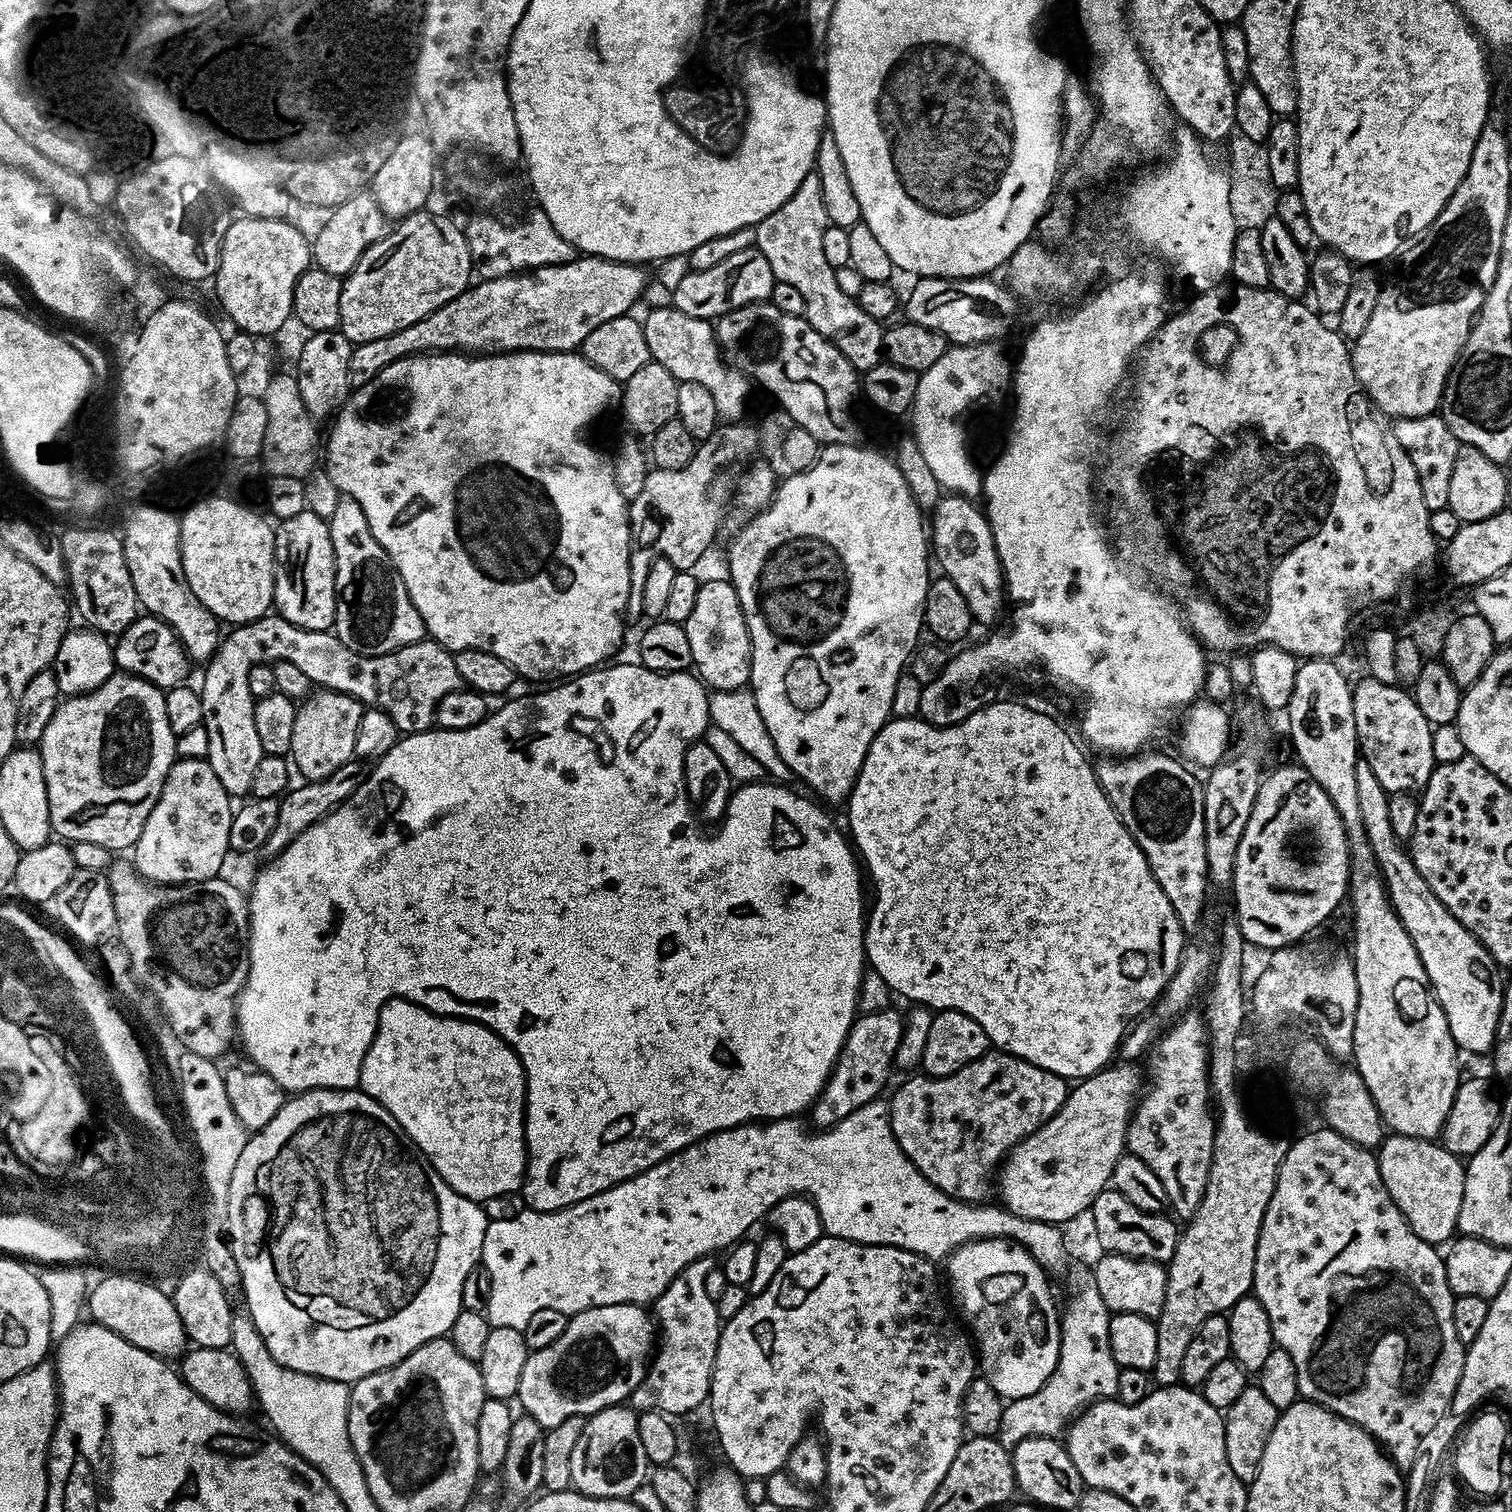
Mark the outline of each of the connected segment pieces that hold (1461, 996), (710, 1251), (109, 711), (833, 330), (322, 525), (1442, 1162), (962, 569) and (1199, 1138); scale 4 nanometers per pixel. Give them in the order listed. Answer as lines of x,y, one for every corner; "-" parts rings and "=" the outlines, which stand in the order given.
1363,758
1355,762
1355,777
1363,829
1366,830
1372,856
1380,868
1392,911
1414,942
1419,960
1426,970
1429,987
1446,1014
1447,1025
1450,1026
1457,1049
1463,1053
1485,1055
1495,1044
1497,1020
1501,1014
1504,997
1501,969
1492,955
1477,942
1476,936
1446,910
1429,883
1418,874
1411,855
1405,847
1403,850
1400,846
1400,838
1394,834
1393,826
1390,825
1389,795
=
880,1098
871,1100
866,1106
854,1110
854,1114
842,1118
842,1122
838,1122
833,1128
811,1130
812,1132
807,1132
799,1124
801,1121
796,1118
753,1122
750,1124
739,1124
733,1128
722,1128
720,1131
710,1134
706,1138
702,1138
697,1144
686,1146
681,1152
675,1152
673,1156
668,1156
662,1162
650,1166
650,1170
639,1172
634,1178
623,1180
623,1182
614,1185
610,1190
594,1194
582,1202
571,1204
568,1208
563,1208
557,1212
523,1210
524,1212
518,1213
517,1216
508,1216
505,1220
496,1220
496,1218
489,1219
488,1229
484,1235
484,1245
482,1246
482,1266
490,1274
490,1302
488,1303
486,1313
489,1325
492,1328
518,1328
523,1330
526,1322
530,1322
531,1316
537,1310
562,1310
569,1314
575,1314
582,1310
590,1310
594,1306
610,1306
611,1304
651,1305
662,1294
662,1290
666,1290
666,1286
670,1286
670,1282
674,1282
676,1275
686,1266
690,1266
690,1262
694,1262
703,1256
712,1256
716,1254
719,1248
721,1250
731,1248
741,1237
748,1234
748,1231
759,1220
763,1221
775,1204
782,1202
787,1196
802,1196
807,1197
809,1200
814,1200
818,1214
822,1218
822,1226
827,1235
837,1236
843,1240
853,1240
859,1244
885,1244
886,1246
894,1246
895,1248
901,1248
907,1252
924,1256
933,1262
947,1261
952,1253
959,1250
969,1240
982,1240
985,1236
1006,1236
1015,1238
1019,1243
1023,1244
1032,1253
1032,1257
1044,1267
1044,1271
1053,1277
1062,1275
1068,1268
1066,1280
1072,1292
1061,1313
1059,1360
1055,1364
1055,1369
1052,1371
1050,1378
1034,1394
1026,1395
1025,1398
1011,1400
1005,1405
1002,1420
999,1422
997,1439
1004,1449
1012,1451
1016,1448
1018,1442
1024,1440
1026,1437
1057,1437
1077,1413
1083,1411
1084,1408
1096,1400
1113,1399
1118,1390
1118,1374
1121,1368
1114,1362
1113,1351
1110,1350
1110,1320
1112,1313
1102,1300
1102,1296
1098,1291
1097,1282
1094,1280
1092,1269
1089,1268
1089,1265
1086,1266
1078,1260
1072,1261
1068,1266
1068,1248
1064,1245
1063,1234
1060,1233
1063,1231
1057,1225
1047,1224
1041,1220
1027,1220
1018,1214
1008,1211
1007,1208
1001,1206
999,1203
996,1203
996,1205
992,1204
993,1202
984,1203
955,1200
954,1197
948,1196
942,1190
935,1188
917,1170
914,1162
910,1162
910,1158
906,1158
902,1146
898,1146
898,1142
894,1138
894,1130
892,1129
892,1114
889,1105
885,1101
883,1104
882,1101
883,1099
=
117,671
106,682
102,682
102,686
98,686
98,690
90,690
84,692
81,696
69,696
61,699
60,705
54,710
54,718
50,718
50,726
46,726
46,734
42,734
38,745
38,751
42,758
42,770
46,778
46,794
48,795
48,805
50,806
50,818
48,821
52,824
53,833
61,841
64,842
94,842
97,846
106,846
109,850
117,850
116,848
131,849
138,842
138,838
142,834
142,826
146,826
146,818
150,818
150,810
154,810
154,802
158,802
162,786
168,777
168,771
172,769
172,765
176,763
178,757
176,755
176,736
170,730
170,721
166,719
166,702
164,701
164,692
151,684
150,681
144,680
141,676
132,676
129,672
=
813,170
802,178
802,186
774,210
762,223
756,225
755,247
766,254
770,270
774,270
777,280
790,282
802,293
806,302
803,317
818,334
828,338
857,373
868,372
882,362
884,356
885,329
881,321
870,318
855,298
842,294
838,278
832,273
830,262
822,251
822,234
830,227
826,218
826,206
822,206
822,182
=
306,511
279,521
274,531
276,581
272,599
275,611
288,624
304,628
307,632
329,631
336,623
336,559
328,521
=
1385,1135
1384,1143
1378,1149
1376,1161
1382,1174
1382,1182
1390,1194
1390,1198
1402,1210
1406,1222
1428,1244
1440,1246
1440,1243
1451,1241
1457,1235
1458,1214
1462,1210
1462,1194
1464,1193
1465,1165
1461,1157
1445,1150
1443,1143
1414,1138
1413,1136
=
955,494
941,495
930,516
930,552
940,563
943,575
954,586
958,586
962,598
966,598
966,606
970,606
970,614
977,625
992,624
1000,612
1000,603
1005,603
1006,589
1004,572
1000,568
1000,559
994,546
992,531
988,525
988,517
979,507
976,508
971,499
=
1189,1010
1175,1024
1169,1024
1160,1039
1151,1046
1146,1056
1147,1060
1146,1080
1147,1083
1149,1080
1152,1085
1149,1088
1147,1085
1143,1089
1132,1118
1128,1121
1126,1148
1131,1155
1142,1158
1142,1162
1146,1162
1146,1166
1150,1166
1154,1174
1158,1174
1158,1182
1166,1186
1171,1211
1177,1217
1190,1218
1198,1210
1202,1202
1202,1194
1206,1194
1206,1182
1212,1165
1212,1147
1217,1125
1214,1112
1208,1109
1208,1100
1210,1101
1208,1026
1204,1023
1203,1015
1199,1011

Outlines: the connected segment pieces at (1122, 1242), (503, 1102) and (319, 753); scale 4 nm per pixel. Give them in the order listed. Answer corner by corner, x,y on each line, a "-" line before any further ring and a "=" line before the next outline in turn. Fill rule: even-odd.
1118,1191
1100,1192
1098,1198
1094,1198
1092,1203
1091,1216
1092,1228
1096,1231
1096,1240
1104,1247
1105,1253
1113,1252
1139,1260
1153,1260
1162,1265
1167,1265
1176,1253
1181,1234
1178,1224
1176,1228
1175,1222
1177,1221
1168,1214
1138,1210
1134,1202
1130,1202
=
393,998
382,1006
378,1014
378,1026
370,1042
370,1050
362,1058
359,1091
374,1098
402,1126
402,1130
412,1139
416,1149
432,1163
434,1171
444,1179
458,1194
468,1200
485,1202
496,1200
499,1196
519,1193
524,1182
524,1171
528,1168
528,1143
524,1140
524,1114
526,1111
526,1081
524,1067
516,1052
497,1032
492,1032
485,1024
477,1020
461,1020
459,1016
439,1016
437,1012
426,1010
422,1005
409,1000
=
316,690
304,697
296,709
291,763
305,781
321,780
356,756
354,742
358,738
358,722
362,722
365,705
341,692

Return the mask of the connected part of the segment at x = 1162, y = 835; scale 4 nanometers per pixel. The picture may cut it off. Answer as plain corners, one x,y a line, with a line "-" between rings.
1144,750
1139,754
1129,755
1127,758
1104,758
1100,765
1098,763
1095,765
1096,781
1098,781
1100,788
1106,794
1106,798
1114,806
1116,817
1124,823
1126,830
1134,838
1136,845
1142,850
1142,854
1154,874
1158,886
1162,886
1162,894
1166,894
1166,898
1170,898
1170,906
1174,906
1174,914
1178,918
1178,922
1184,927
1185,933
1192,934
1192,931
1204,920
1204,903
1208,900
1208,892
1210,893
1208,863
1206,862
1206,842
1204,841
1204,785
1199,779
1196,781
1195,774
1191,772
1193,769
1187,763
1184,763
1185,765
1179,764
1174,757
1167,756
1164,752
1148,751
1152,750

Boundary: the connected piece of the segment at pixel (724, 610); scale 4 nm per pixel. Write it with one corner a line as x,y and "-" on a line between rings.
704,580
694,601
694,610
683,624
690,638
690,654
695,675
700,676
715,691
743,689
752,678
752,643
732,581

